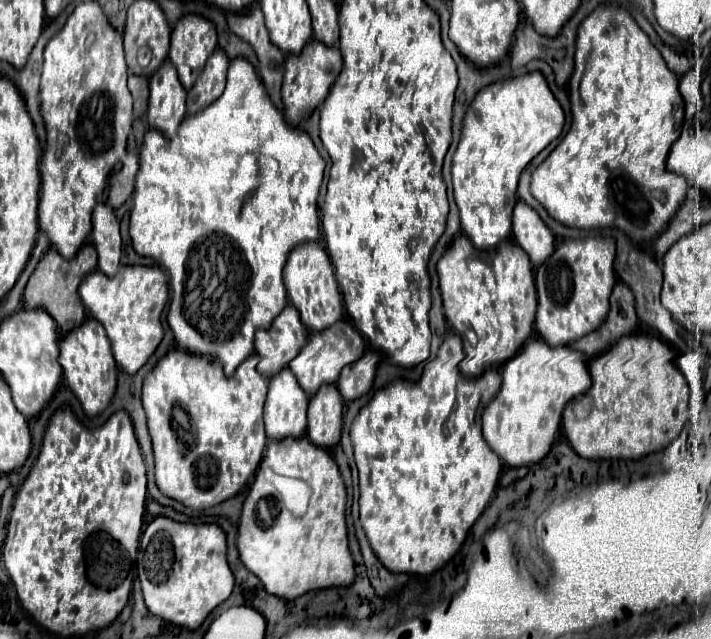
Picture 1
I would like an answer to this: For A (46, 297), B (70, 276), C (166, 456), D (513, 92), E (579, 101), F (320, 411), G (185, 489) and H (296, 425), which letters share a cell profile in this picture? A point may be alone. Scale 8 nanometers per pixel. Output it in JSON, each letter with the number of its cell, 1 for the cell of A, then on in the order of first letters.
{"A":1,"B":1,"C":2,"D":3,"E":4,"F":5,"G":2,"H":6}

